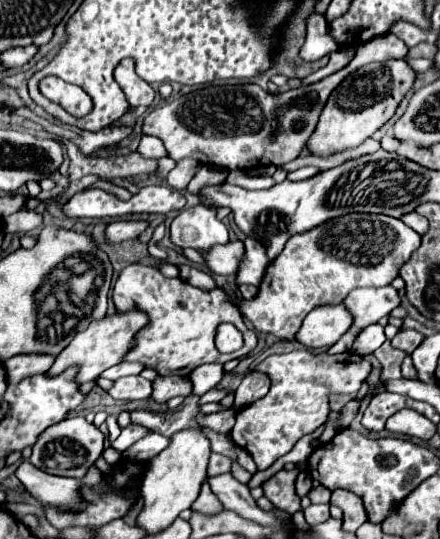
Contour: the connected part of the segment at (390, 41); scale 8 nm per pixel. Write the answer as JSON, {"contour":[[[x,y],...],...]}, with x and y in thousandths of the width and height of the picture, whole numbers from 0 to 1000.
{"contour":[[[870,63],[861,71],[843,71],[839,78],[825,78],[811,89],[811,104],[798,111],[798,119],[770,134],[761,134],[757,141],[734,145],[730,152],[702,156],[702,160],[684,160],[675,167],[657,167],[648,174],[611,174],[602,167],[593,167],[593,160],[584,156],[548,156],[548,160],[466,160],[457,167],[443,167],[425,178],[411,178],[393,189],[380,189],[366,200],[352,200],[325,226],[325,249],[343,249],[370,260],[380,289],[393,293],[398,301],[411,293],[443,293],[457,304],[484,304],[511,315],[557,315],[557,312],[584,312],[584,308],[643,308],[661,297],[670,297],[684,278],[693,275],[698,260],[707,256],[725,212],[748,182],[748,174],[766,163],[766,156],[798,134],[807,134],[807,126],[839,119],[839,115],[870,115],[870,111],[889,111],[889,108],[920,108],[925,104],[925,85],[911,71],[902,71],[898,63]]]}

